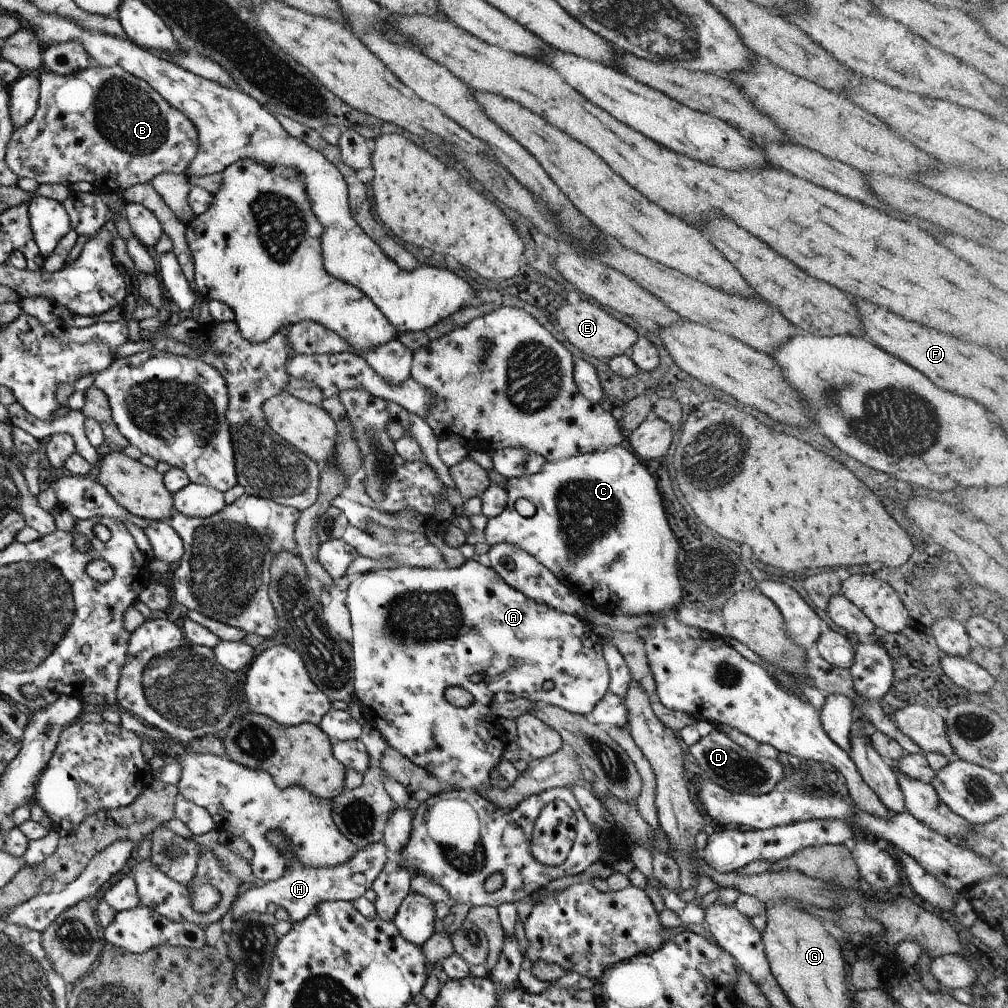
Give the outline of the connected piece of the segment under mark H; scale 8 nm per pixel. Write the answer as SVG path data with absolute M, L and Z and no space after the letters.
M274 829L266 832L265 838L277 848L278 852L286 858L286 871L281 878L267 881L260 888L247 889L232 906L233 919L239 915L256 912L265 912L268 902L275 906L285 908L291 923L300 923L319 903L325 901L347 901L352 903L355 899L363 897L365 890L381 872L381 867L387 860L387 850L383 841L368 844L365 848L357 849L355 853L343 864L327 868L302 867L293 857L288 844L282 834Z

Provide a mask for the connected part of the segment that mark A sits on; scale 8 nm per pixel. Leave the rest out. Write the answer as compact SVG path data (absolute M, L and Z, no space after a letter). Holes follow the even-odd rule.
M469 559L459 567L446 567L438 569L427 569L424 567L399 566L396 569L382 568L377 571L363 573L353 582L350 582L347 589L347 596L344 605L349 613L351 636L349 646L352 650L353 659L353 698L360 707L360 712L367 724L378 730L380 737L386 741L387 746L394 748L408 758L414 765L424 768L442 786L451 784L457 790L474 790L482 794L488 786L493 783L488 778L489 770L495 767L502 757L499 740L493 738L494 731L490 725L490 703L494 694L499 691L511 692L517 698L529 699L532 702L539 702L547 705L561 707L570 713L587 716L595 703L608 692L608 670L602 657L602 646L605 641L594 630L588 620L581 620L579 617L557 612L543 603L535 602L508 585L491 567L484 567L481 564ZM551 680L553 688L543 690L543 682ZM447 687L461 687L467 690L473 697L473 702L468 707L456 707L450 705L443 696Z

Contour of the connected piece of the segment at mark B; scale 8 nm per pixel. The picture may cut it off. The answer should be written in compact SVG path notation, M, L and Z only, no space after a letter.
M93 62L66 75L41 69L37 78L37 110L27 124L11 133L4 152L6 165L18 179L33 179L39 185L61 183L65 186L85 181L103 197L122 192L133 184L149 183L159 173L185 174L197 152L196 128L144 80L135 78L118 65L104 67Z

